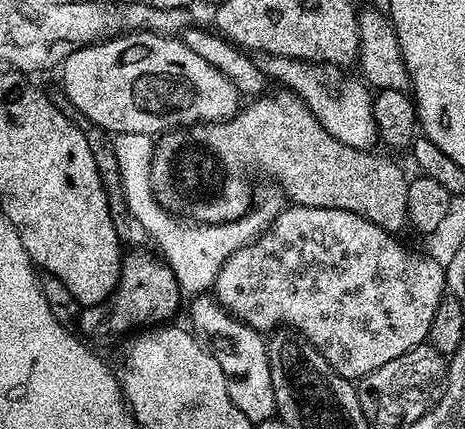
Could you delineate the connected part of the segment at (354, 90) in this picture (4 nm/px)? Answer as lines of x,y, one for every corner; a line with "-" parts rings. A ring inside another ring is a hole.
261,55
258,60
258,67
269,81
277,80
287,91
300,97
304,105
316,115
316,120
327,132
338,142
346,146
354,146
365,150
371,149
376,138
378,140
378,127
376,125
376,110
374,107
374,96
368,84
363,79
351,80
348,76
343,76
341,69
336,66
329,66
319,62
309,62
307,60
295,60
289,56

